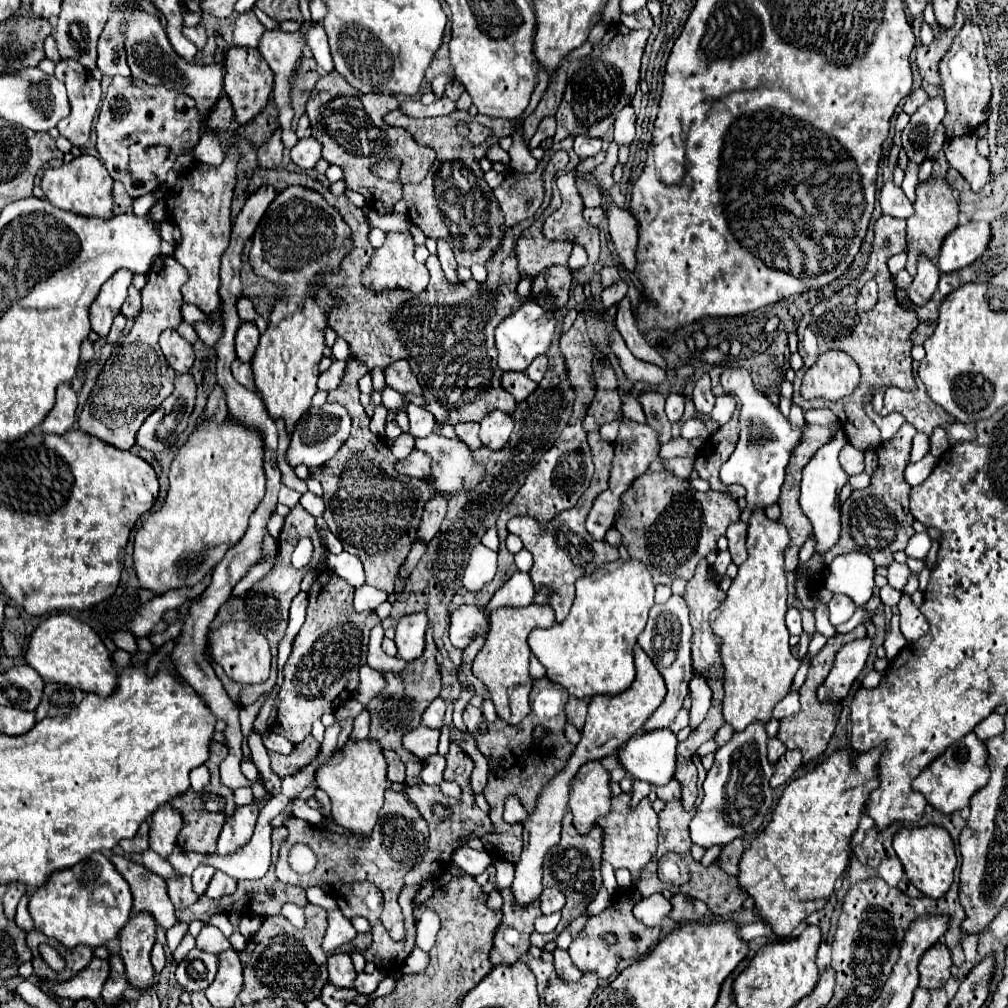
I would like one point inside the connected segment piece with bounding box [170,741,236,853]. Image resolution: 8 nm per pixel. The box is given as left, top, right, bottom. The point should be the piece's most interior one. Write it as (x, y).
(204, 812)

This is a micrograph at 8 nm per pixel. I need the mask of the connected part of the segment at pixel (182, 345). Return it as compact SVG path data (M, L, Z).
M166 329L160 335L160 349L168 359L168 365L176 373L188 373L194 363L194 349L192 345L178 335L174 329Z

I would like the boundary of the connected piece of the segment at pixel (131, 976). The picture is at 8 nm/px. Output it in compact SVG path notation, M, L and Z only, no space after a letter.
M148 911L132 915L126 927L120 931L120 957L126 965L128 981L134 987L148 987L154 983L154 969L150 963L150 951L156 941L156 919Z

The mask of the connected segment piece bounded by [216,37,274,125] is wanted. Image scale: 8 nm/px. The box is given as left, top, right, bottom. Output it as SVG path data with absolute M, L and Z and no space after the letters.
M222 37L216 39L218 47L224 51L224 59L226 59L226 75L224 75L224 93L228 95L232 107L234 107L234 117L240 125L248 123L254 115L260 113L262 107L266 107L268 97L272 93L274 87L274 73L268 67L268 63L264 61L264 57L260 55L258 49L252 47L230 47L226 45L226 41Z

